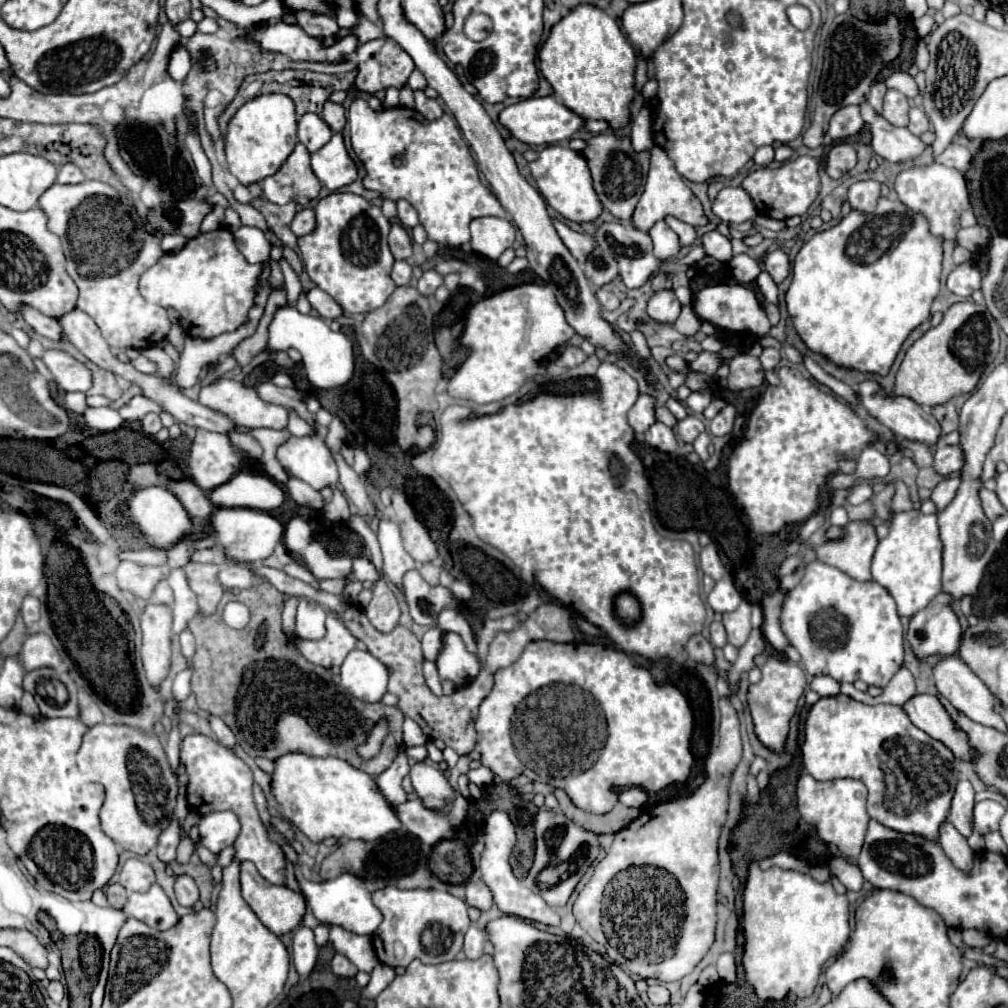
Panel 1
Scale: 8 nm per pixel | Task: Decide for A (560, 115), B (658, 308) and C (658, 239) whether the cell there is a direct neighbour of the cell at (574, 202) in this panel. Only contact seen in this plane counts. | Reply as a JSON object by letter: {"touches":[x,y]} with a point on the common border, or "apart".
{"A":{"touches":[548,144]},"B":"apart","C":"apart"}

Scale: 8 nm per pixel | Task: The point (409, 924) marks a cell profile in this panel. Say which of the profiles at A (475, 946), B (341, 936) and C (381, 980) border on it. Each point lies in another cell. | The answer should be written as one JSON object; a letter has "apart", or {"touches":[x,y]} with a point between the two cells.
{"A":{"touches":[465,935]},"B":{"touches":[374,948]},"C":{"touches":[386,964]}}

